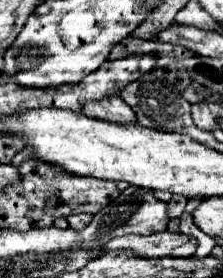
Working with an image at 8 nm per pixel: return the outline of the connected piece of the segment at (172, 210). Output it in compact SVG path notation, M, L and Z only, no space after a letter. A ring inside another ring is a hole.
M173 196L171 202L167 204L167 216L169 218L179 218L185 210L185 204L187 204L187 198L185 196Z

